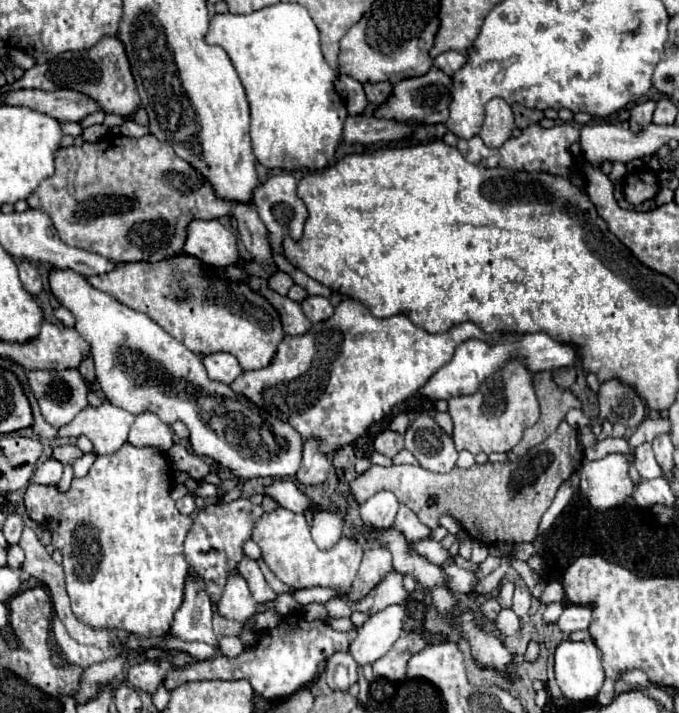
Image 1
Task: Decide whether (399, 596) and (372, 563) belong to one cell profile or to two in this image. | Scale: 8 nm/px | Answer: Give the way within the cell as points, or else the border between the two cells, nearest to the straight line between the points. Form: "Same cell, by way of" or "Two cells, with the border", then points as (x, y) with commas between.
Two cells, with the border (350, 602), (357, 602), (366, 597), (371, 592), (371, 589), (374, 589), (385, 578), (385, 575), (393, 570)

